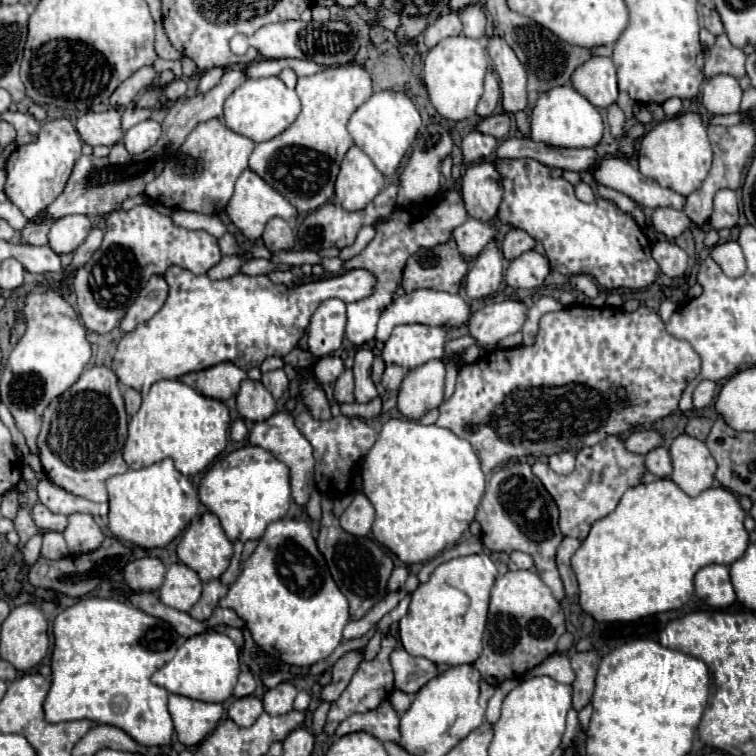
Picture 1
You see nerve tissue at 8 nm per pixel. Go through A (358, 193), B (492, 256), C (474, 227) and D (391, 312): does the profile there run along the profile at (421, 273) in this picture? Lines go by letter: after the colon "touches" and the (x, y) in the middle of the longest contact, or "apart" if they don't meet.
A: apart
B: touches (465, 276)
C: touches (459, 252)
D: touches (434, 290)

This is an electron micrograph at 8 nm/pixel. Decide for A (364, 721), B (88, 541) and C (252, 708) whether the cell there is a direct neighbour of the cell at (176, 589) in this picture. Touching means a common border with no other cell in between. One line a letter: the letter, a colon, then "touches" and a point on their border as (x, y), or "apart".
A: apart
B: apart
C: apart

